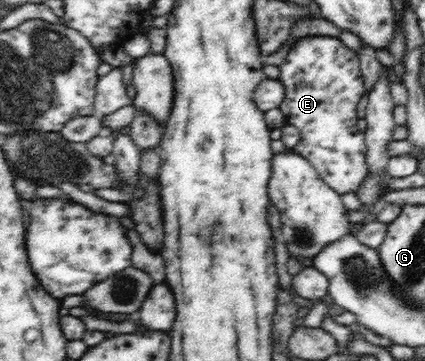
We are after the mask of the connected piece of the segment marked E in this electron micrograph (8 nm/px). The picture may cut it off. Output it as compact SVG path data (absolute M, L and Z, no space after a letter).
M307 36L292 45L279 69L278 79L285 86L285 97L279 105L279 110L285 115L286 124L297 127L301 134L301 141L292 150L305 156L305 159L313 164L319 177L340 196L344 193L355 193L361 181L367 177L365 134L357 127L360 120L357 115L357 103L367 92L363 86L358 54L338 37Z

